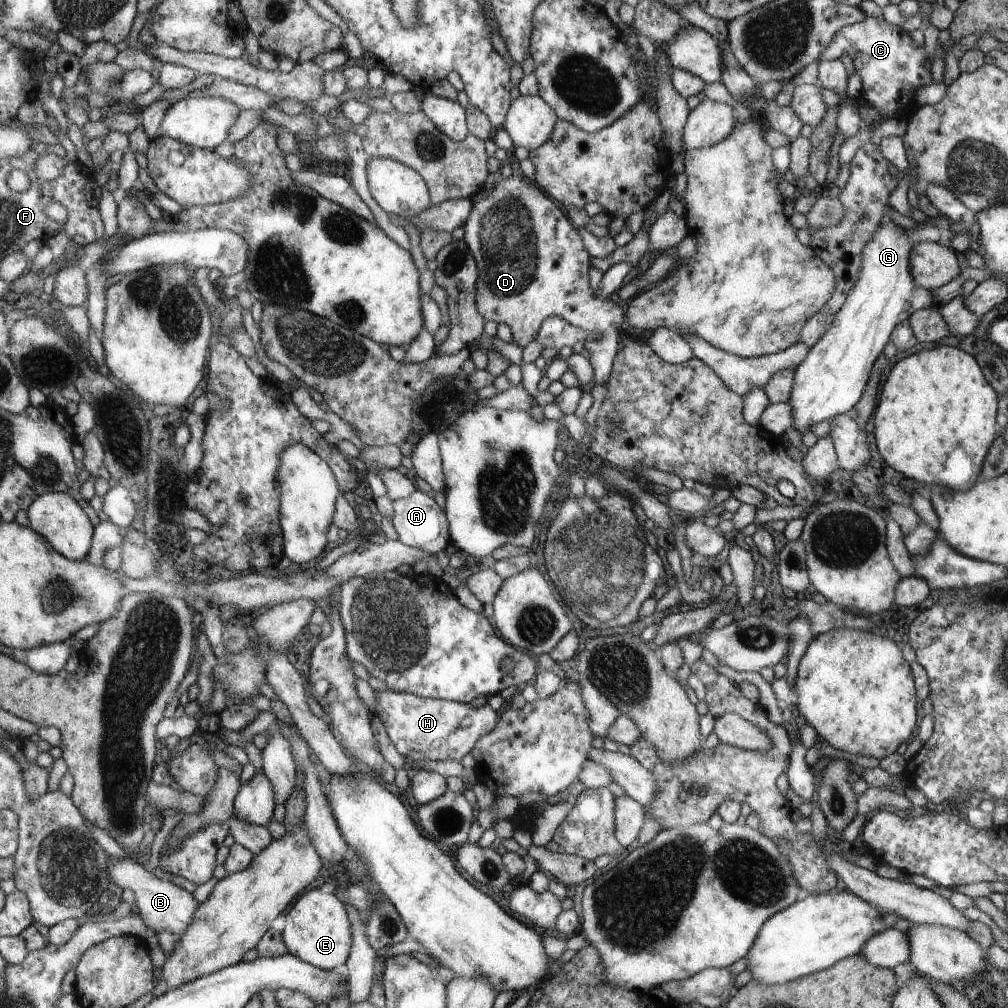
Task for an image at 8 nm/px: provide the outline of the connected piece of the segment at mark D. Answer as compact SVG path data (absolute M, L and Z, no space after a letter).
M517 172L509 177L500 177L494 188L490 189L488 198L476 202L472 214L464 224L464 242L471 249L479 267L479 282L476 287L476 308L484 316L484 320L493 320L498 325L506 324L512 332L512 344L524 349L534 340L540 327L548 316L560 316L572 326L584 332L598 332L602 340L586 341L584 348L590 352L590 363L594 369L594 379L584 387L591 390L596 385L605 386L608 382L613 359L618 350L620 335L626 326L626 316L622 305L608 299L592 298L590 290L590 254L582 244L580 234L566 220L566 214L556 206L547 193L537 184L530 184L527 177Z

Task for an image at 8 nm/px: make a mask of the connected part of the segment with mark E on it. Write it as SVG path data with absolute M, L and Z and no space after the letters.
M313 889L296 900L292 910L286 914L286 926L282 931L281 937L286 945L288 953L299 957L300 960L311 964L314 968L322 970L342 969L348 960L352 946L352 922L348 916L348 910L343 901L338 900L333 892L325 889Z

